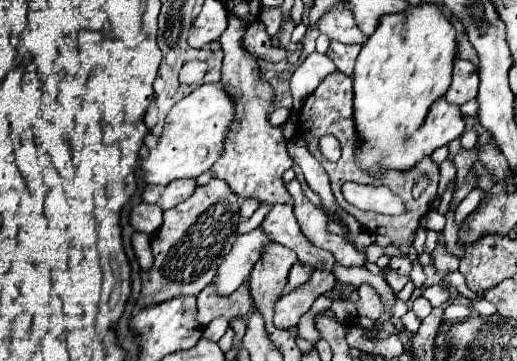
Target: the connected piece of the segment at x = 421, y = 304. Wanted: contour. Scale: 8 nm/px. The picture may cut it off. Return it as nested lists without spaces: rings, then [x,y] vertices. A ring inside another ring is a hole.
[[[418,297],[418,299],[412,303],[412,311],[418,315],[418,319],[424,319],[426,315],[430,315],[432,305],[430,305],[424,297]]]

